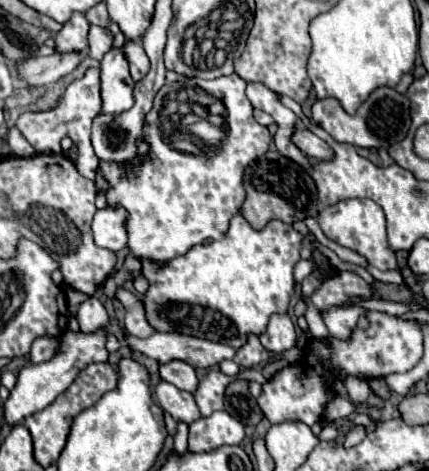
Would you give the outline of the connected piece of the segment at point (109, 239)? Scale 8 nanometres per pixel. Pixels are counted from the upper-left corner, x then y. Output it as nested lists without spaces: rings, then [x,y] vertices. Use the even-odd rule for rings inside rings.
[[[109,207],[95,213],[93,237],[99,247],[117,253],[127,245],[125,227],[121,227],[121,219],[125,219],[125,211],[109,211]]]

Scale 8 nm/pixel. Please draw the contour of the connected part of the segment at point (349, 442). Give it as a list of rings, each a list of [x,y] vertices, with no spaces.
[[[355,425],[355,429],[345,439],[345,447],[353,447],[353,445],[361,443],[365,439],[365,435],[367,435],[367,427],[365,425]]]

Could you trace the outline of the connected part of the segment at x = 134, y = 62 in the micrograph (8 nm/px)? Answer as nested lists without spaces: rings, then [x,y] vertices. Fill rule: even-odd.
[[[127,41],[127,43],[121,47],[121,53],[123,53],[123,57],[125,57],[127,63],[129,63],[131,77],[133,77],[135,81],[141,81],[141,79],[147,75],[147,71],[149,71],[149,59],[147,59],[147,55],[145,55],[143,45],[133,43],[133,41]]]

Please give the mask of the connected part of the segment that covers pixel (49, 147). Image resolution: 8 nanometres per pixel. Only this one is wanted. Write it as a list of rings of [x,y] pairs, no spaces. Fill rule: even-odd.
[[[97,67],[89,69],[85,73],[83,79],[73,81],[65,95],[61,97],[59,105],[51,111],[41,111],[41,113],[23,113],[17,121],[15,127],[21,131],[21,135],[31,143],[31,147],[35,149],[35,153],[57,153],[59,151],[59,141],[63,137],[71,137],[71,141],[77,147],[77,171],[87,177],[87,179],[95,179],[97,173],[97,165],[99,159],[91,147],[91,121],[97,117],[97,111],[101,109],[101,97],[99,97],[99,75],[97,75]]]

